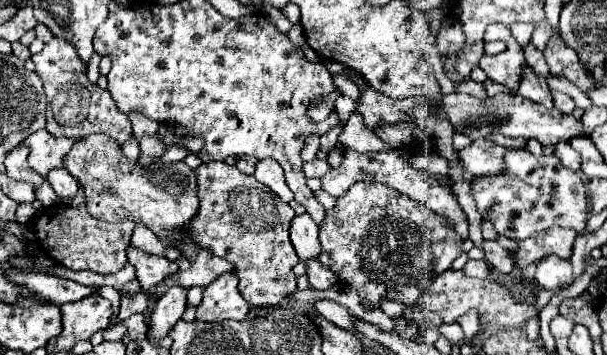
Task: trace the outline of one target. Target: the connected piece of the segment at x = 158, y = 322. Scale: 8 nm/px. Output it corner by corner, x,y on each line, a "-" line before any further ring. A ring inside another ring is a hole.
171,287
153,307
149,317
149,335
153,339
163,339
171,333
173,325
181,319
185,311
185,295
183,287

